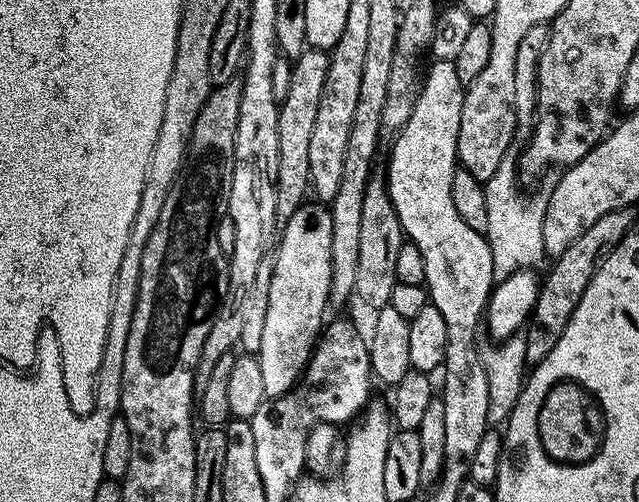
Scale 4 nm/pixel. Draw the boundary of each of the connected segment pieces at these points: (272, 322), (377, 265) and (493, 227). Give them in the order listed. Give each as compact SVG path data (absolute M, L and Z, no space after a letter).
M320 202L300 204L282 225L281 232L276 252L274 248L266 327L262 330L262 346L258 353L268 398L281 396L296 387L325 323L332 273L330 241L334 226L331 211Z
M373 171L368 177L366 196L362 198L362 231L358 249L358 270L354 278L354 296L357 301L360 299L362 303L369 304L372 310L389 303L391 291L397 283L395 266L398 252L405 243L406 237L398 222L398 214L394 210L394 204L390 202L385 173Z
M505 158L498 170L494 170L494 178L490 178L484 185L488 219L486 235L490 254L494 258L497 281L502 281L515 272L535 269L535 264L546 256L542 234L545 197L541 195L527 200L520 191L522 188L518 183L518 164L512 158Z

